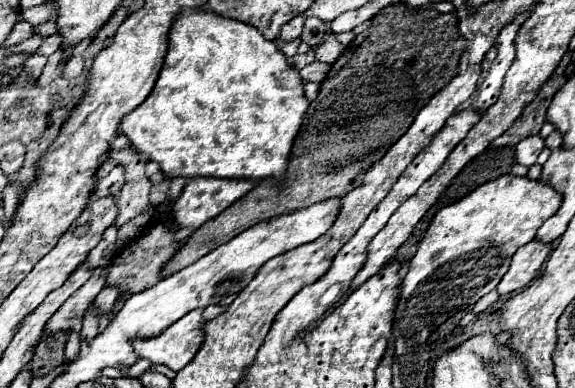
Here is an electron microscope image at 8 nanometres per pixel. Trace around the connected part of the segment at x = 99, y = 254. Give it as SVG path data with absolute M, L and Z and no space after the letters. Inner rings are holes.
M112 225L104 231L102 241L92 249L92 253L86 257L84 263L96 267L108 267L108 261L112 261L114 253L116 253L116 239L118 239L118 227Z

